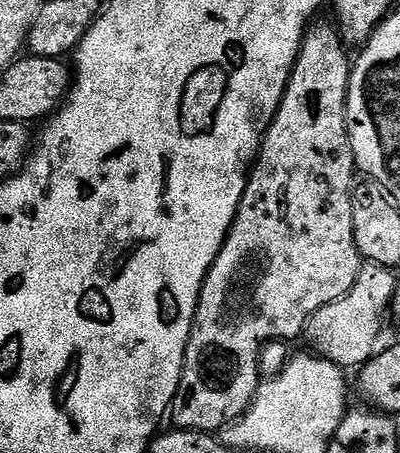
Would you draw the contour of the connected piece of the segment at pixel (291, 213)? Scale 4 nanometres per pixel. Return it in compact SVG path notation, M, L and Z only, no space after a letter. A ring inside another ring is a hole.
M320 21L311 24L306 30L306 37L302 41L280 107L276 111L274 121L268 127L266 137L262 141L262 147L258 150L258 156L251 168L249 177L246 179L246 190L240 199L240 207L234 216L230 234L226 236L226 242L223 243L222 250L216 255L216 259L202 284L200 299L194 316L194 326L190 332L190 342L186 348L180 387L178 394L174 396L172 406L174 429L192 429L196 433L214 435L233 425L235 421L239 421L249 411L250 404L254 402L254 396L258 394L260 384L258 361L262 357L262 348L270 341L291 339L290 337L301 338L305 334L306 324L310 322L310 316L313 313L320 311L320 307L348 295L348 291L352 291L352 283L356 283L356 275L364 263L362 256L358 254L356 235L352 231L352 195L350 191L356 184L356 166L350 146L350 136L346 130L346 96L350 86L352 57L346 54L348 46L342 40L342 34L338 32L337 28L331 22L329 25L326 21Z

